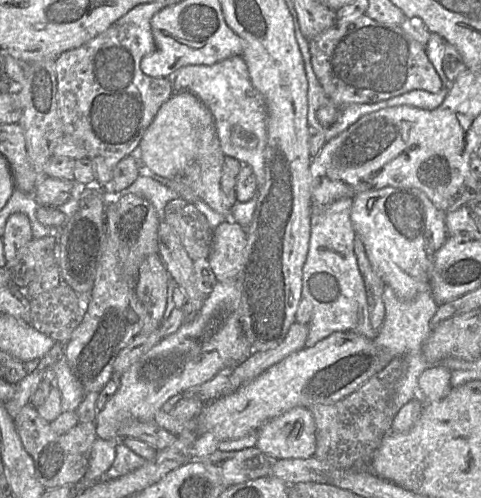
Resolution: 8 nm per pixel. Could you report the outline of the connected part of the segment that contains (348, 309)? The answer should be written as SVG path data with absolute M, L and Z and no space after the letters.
M341 198L326 206L313 208L308 252L302 268L301 295L313 305L313 315L309 323L306 347L314 346L334 332L350 331L370 339L374 339L379 333L379 331L372 328L370 323L365 282L354 253L356 233L351 221L352 203L353 198Z

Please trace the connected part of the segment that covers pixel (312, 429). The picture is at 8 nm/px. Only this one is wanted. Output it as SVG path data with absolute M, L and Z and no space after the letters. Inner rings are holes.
M295 407L257 431L256 447L276 459L305 459L316 450L316 425L308 408Z

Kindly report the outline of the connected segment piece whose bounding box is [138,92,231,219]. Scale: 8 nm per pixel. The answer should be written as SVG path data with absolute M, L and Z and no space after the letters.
M173 93L159 108L144 132L138 146L143 171L167 179L179 177L193 163L198 163L201 183L198 197L215 212L231 219L231 208L226 204L220 188L224 155L219 146L215 122L209 109L192 93Z

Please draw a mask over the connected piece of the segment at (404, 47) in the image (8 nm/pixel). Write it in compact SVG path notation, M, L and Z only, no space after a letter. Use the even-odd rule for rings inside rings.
M366 14L349 21L337 22L309 39L313 71L329 101L316 117L324 126L338 119L340 110L352 104L371 104L412 90L438 93L442 82L429 61L425 47L403 31L399 25L385 24Z

